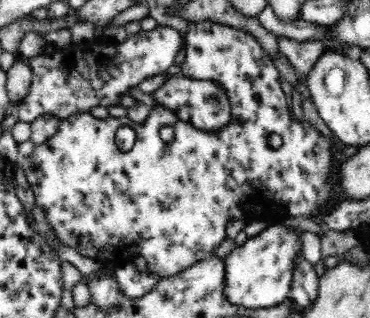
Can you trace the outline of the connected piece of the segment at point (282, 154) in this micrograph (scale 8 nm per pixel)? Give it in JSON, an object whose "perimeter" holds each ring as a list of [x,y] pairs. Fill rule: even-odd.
{"perimeter":[[[200,21],[188,24],[188,30],[185,34],[185,50],[186,57],[181,64],[181,75],[191,77],[191,79],[201,79],[207,81],[215,81],[226,90],[232,106],[232,117],[229,125],[224,126],[217,132],[203,132],[202,130],[191,128],[189,123],[181,122],[177,119],[175,113],[167,110],[164,106],[157,104],[154,106],[146,120],[142,123],[136,123],[124,117],[110,117],[104,119],[93,117],[90,113],[68,116],[65,120],[59,123],[57,132],[40,145],[35,145],[33,152],[26,157],[19,155],[17,162],[25,170],[28,184],[34,192],[36,204],[42,208],[48,220],[49,226],[55,232],[58,240],[66,246],[75,248],[83,257],[89,258],[106,266],[113,268],[119,266],[127,259],[123,258],[125,252],[129,252],[129,248],[135,250],[138,259],[143,259],[148,270],[160,274],[160,278],[173,276],[177,272],[185,268],[189,268],[196,262],[208,259],[211,257],[211,250],[215,250],[223,238],[226,236],[226,226],[230,220],[244,221],[263,221],[270,220],[271,222],[281,222],[287,217],[303,216],[311,219],[315,216],[317,210],[321,209],[327,199],[331,196],[333,190],[333,164],[338,153],[332,143],[325,138],[317,129],[305,120],[296,120],[288,108],[287,96],[281,90],[280,73],[275,68],[273,58],[269,53],[265,52],[263,46],[249,33],[237,29],[229,25],[207,21]],[[120,126],[129,126],[135,130],[135,142],[132,149],[122,151],[115,143],[115,131],[119,130]],[[169,126],[173,128],[174,137],[170,142],[165,142],[161,139],[161,128]],[[271,134],[279,134],[282,138],[282,145],[278,148],[271,147],[269,136]]]}

